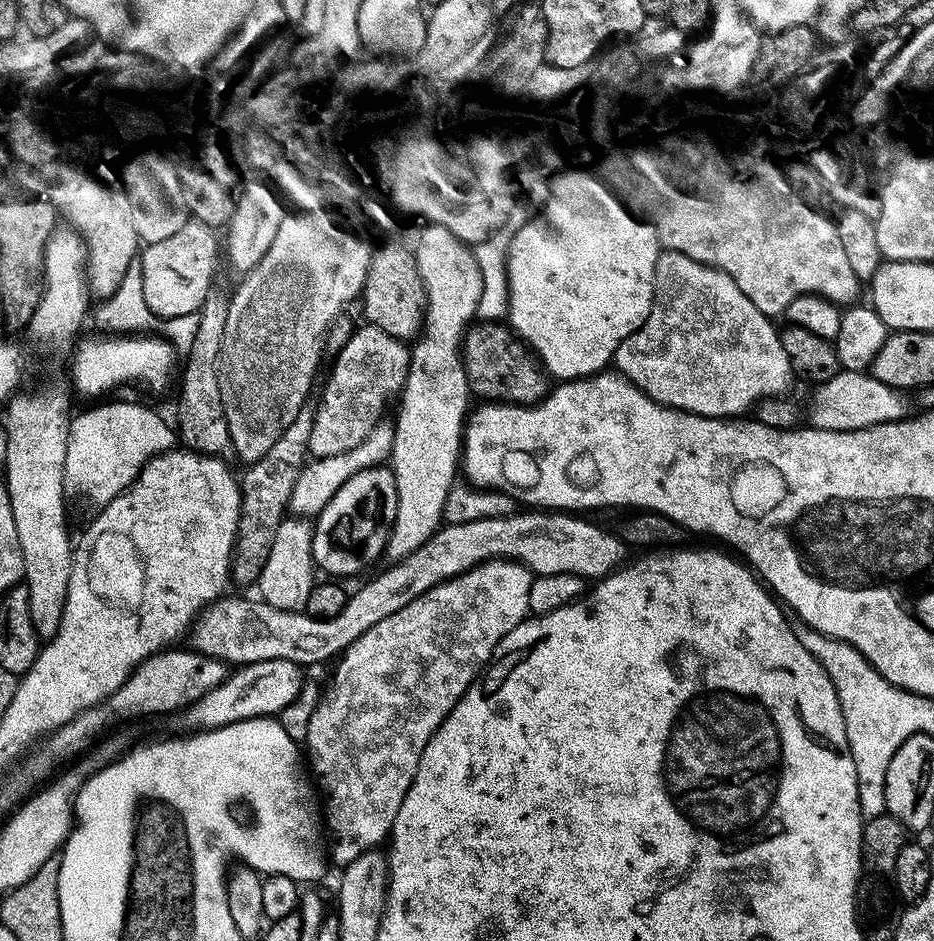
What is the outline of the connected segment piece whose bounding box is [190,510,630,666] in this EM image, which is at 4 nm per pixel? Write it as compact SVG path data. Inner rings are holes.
M517 510L511 516L445 523L409 556L389 563L385 572L378 573L356 593L353 591L344 609L334 614L334 618L319 620L307 611L287 612L256 598L239 600L229 595L212 601L196 617L190 629L191 647L229 666L258 663L264 659L289 659L299 666L320 664L331 656L339 657L347 652L366 630L382 622L382 618L390 618L390 614L402 610L402 606L414 602L414 598L426 594L426 590L444 580L463 576L488 560L515 560L531 568L536 576L574 574L586 582L602 580L629 559L630 548L617 538L615 531L608 529L607 532L588 520L591 519L559 510Z

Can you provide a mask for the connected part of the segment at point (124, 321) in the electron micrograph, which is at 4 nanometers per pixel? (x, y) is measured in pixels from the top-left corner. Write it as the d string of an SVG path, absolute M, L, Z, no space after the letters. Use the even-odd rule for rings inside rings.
M137 258L130 262L130 266L126 268L126 275L119 282L118 289L114 294L105 297L99 301L98 308L93 309L92 319L94 318L95 326L106 334L115 335L131 335L144 334L148 331L159 334L163 339L167 340L173 347L173 351L180 356L185 356L190 352L190 347L197 333L199 316L197 312L190 314L178 315L177 318L161 320L149 307L146 306L146 300L142 293L142 272L141 262Z

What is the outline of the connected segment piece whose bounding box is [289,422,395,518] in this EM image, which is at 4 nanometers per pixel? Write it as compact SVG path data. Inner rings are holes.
M387 423L376 425L374 430L363 439L363 442L342 454L321 456L305 463L303 470L295 480L294 488L289 500L289 511L295 517L314 518L320 514L330 502L330 498L346 483L354 474L363 469L377 467L385 463L392 452L393 434L395 429Z

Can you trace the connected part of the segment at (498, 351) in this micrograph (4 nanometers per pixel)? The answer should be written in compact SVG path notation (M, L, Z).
M473 323L462 337L462 355L469 389L484 396L480 398L485 401L531 406L539 404L550 391L550 380L543 367L503 323Z

